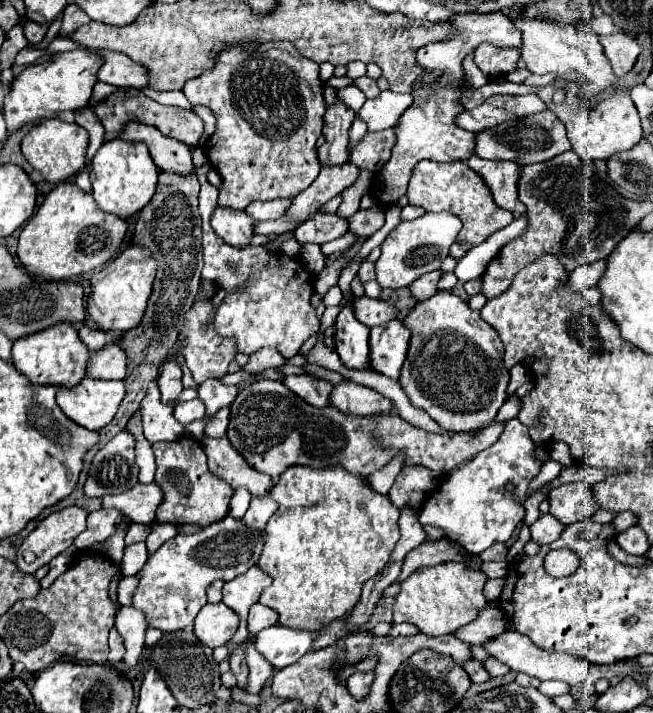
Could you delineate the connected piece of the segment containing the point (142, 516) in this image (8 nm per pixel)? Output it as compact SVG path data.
M152 482L152 484L136 484L134 488L118 496L104 496L102 506L116 508L122 514L130 516L132 522L150 526L154 522L154 512L162 500L164 492L158 488L156 482Z

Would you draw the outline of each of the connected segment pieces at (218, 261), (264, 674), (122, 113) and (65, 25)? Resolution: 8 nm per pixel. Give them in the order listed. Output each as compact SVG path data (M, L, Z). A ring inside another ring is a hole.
M208 164L196 168L196 176L200 180L200 216L202 216L202 248L204 248L204 268L202 268L202 280L214 280L218 284L218 288L228 290L228 296L222 300L218 312L216 312L216 320L214 320L214 328L220 336L236 336L238 340L238 352L242 354L254 354L264 346L276 348L284 358L294 358L300 350L300 346L318 332L320 328L320 320L314 314L314 308L310 306L310 298L312 298L312 278L310 274L302 268L300 262L296 262L296 258L284 256L284 254L270 254L266 248L262 246L250 246L250 248L234 248L228 246L226 242L222 242L210 228L210 216L216 208L216 200L218 200L218 188L214 188L208 180L206 180L206 168L210 168ZM246 284L246 292L236 292L234 288Z
M250 636L246 642L238 644L234 650L238 650L240 646L244 648L244 656L246 656L246 662L248 662L248 666L250 666L248 690L258 692L258 690L270 680L274 668L272 668L272 664L268 664L268 662L262 658L260 652L256 652L256 648L254 648L254 638L252 638L252 636Z
M118 88L116 92L112 92L108 98L104 98L100 104L96 104L94 108L96 118L100 120L100 124L106 130L106 140L114 140L116 136L120 136L122 128L128 122L142 122L148 126L158 128L164 136L170 136L178 142L184 142L188 148L194 148L204 132L202 128L202 120L192 112L192 110L184 110L178 106L162 106L158 102L154 102L152 98L148 98L142 90L126 90L126 88Z
M68 4L66 10L64 10L64 20L62 20L62 30L60 30L62 38L70 36L82 24L88 24L88 22L90 22L90 18L88 18L88 14L82 8L78 8L76 4Z

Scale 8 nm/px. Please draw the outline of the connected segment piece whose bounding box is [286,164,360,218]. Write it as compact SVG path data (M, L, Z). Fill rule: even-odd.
M354 164L322 168L320 176L304 192L300 192L294 198L286 216L304 218L304 216L316 212L330 198L334 198L334 196L342 194L346 188L350 188L358 180L358 174L360 174L360 168L356 168Z

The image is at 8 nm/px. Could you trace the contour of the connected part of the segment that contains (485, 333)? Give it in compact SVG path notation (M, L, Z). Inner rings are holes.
M436 292L428 300L418 302L410 314L404 318L406 328L410 328L410 348L400 372L400 386L412 400L416 408L422 408L436 420L442 428L462 428L470 432L474 428L484 428L494 422L498 408L506 402L506 386L510 374L504 366L504 346L498 332L480 318L478 310L472 310L466 300L450 292Z

